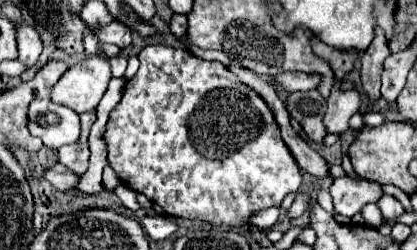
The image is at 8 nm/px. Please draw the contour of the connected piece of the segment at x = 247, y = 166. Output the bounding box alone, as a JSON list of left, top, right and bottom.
[104,45,302,227]

